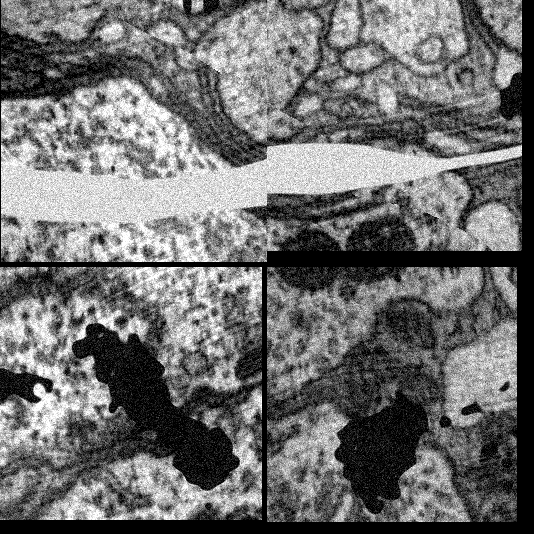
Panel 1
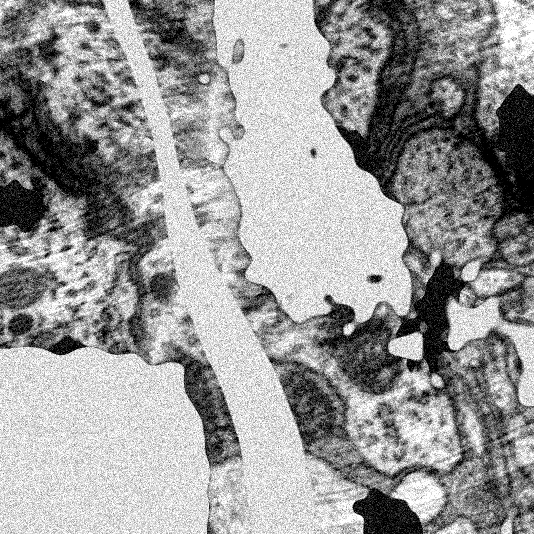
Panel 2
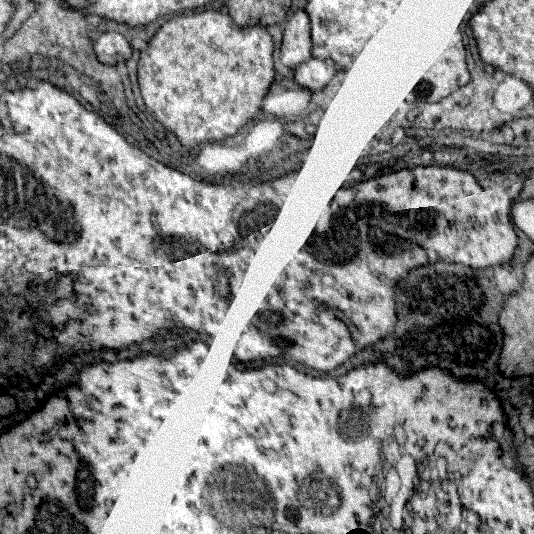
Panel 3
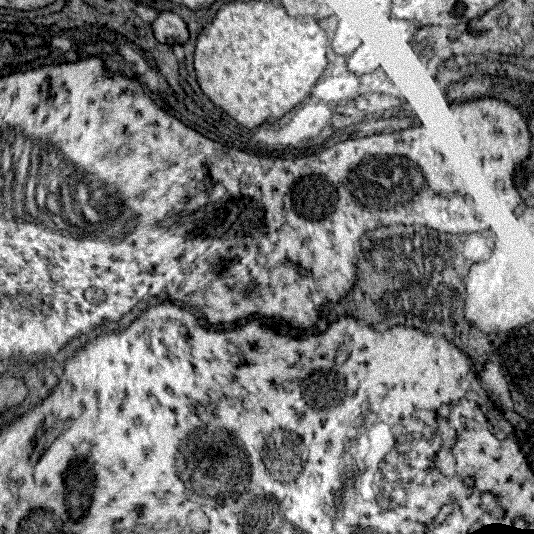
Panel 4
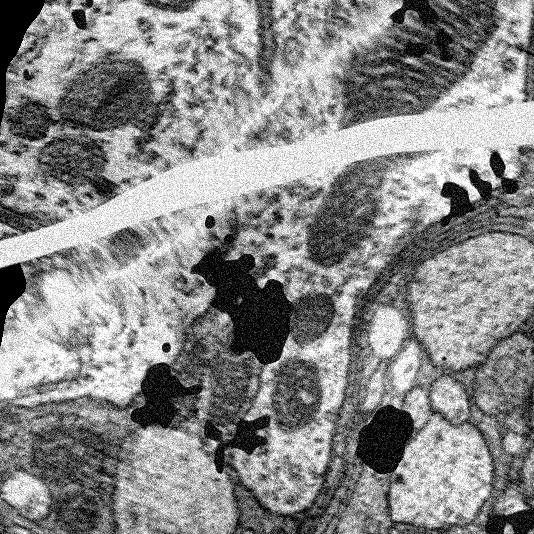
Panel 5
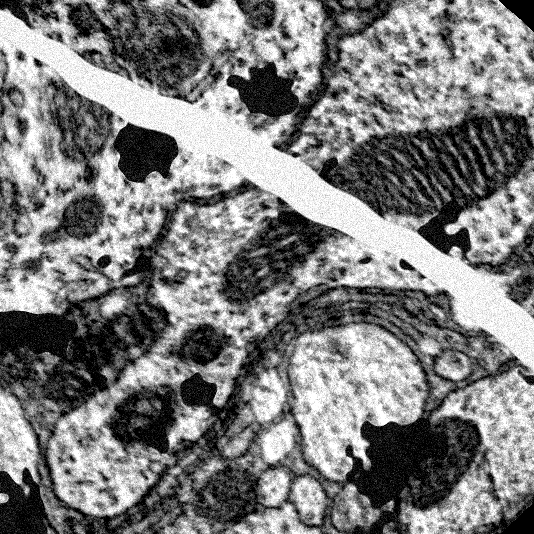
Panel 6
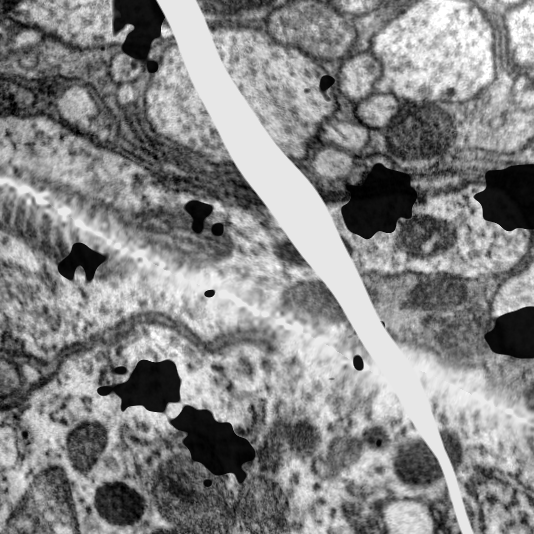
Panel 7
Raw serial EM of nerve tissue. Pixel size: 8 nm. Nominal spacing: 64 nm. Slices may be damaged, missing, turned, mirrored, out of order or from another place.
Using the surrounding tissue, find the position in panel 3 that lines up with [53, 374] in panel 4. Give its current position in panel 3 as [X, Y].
[38, 379]

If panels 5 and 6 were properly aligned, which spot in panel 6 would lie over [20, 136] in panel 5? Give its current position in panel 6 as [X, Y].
[65, 26]

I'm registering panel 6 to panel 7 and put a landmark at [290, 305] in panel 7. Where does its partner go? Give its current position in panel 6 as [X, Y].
[158, 300]

